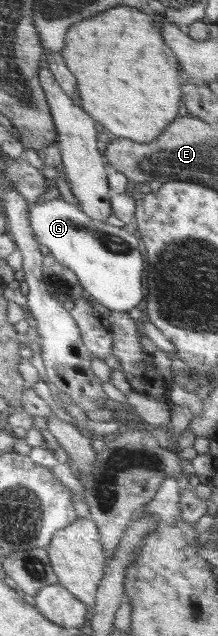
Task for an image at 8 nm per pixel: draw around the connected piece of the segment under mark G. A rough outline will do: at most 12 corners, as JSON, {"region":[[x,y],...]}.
{"region":[[32,202],[41,248],[110,311],[143,300],[137,236]]}

